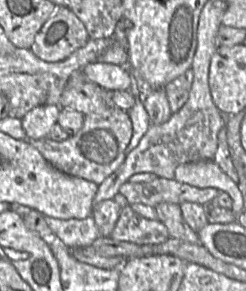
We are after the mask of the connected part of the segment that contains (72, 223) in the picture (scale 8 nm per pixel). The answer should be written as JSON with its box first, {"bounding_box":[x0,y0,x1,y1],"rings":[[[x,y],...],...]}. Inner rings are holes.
{"bounding_box":[46,217,100,248],"rings":[[[46,217],[52,232],[68,247],[79,248],[92,246],[100,236],[94,218],[61,220]]]}

